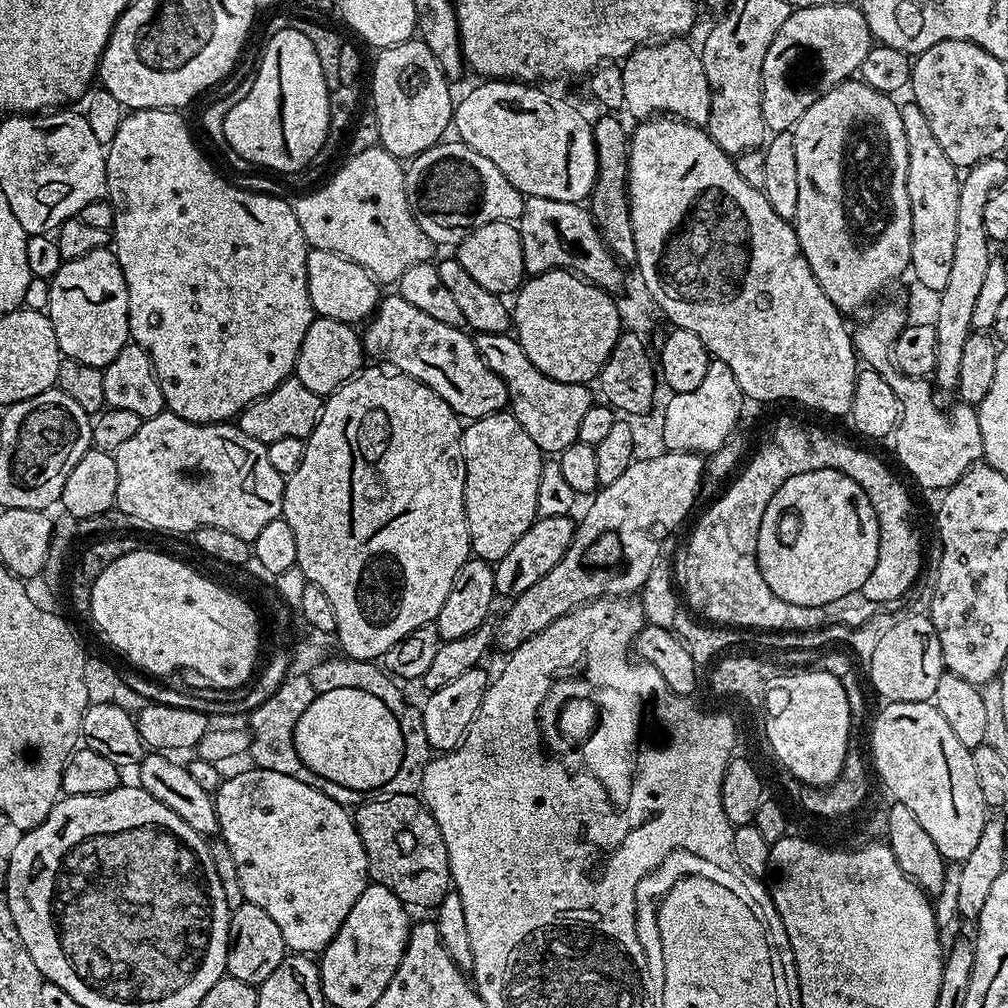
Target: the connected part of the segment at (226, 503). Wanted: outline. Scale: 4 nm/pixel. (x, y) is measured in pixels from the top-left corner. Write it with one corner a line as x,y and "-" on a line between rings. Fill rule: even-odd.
162,411
154,418
146,420
138,430
138,434
134,434
134,438
129,438
114,454
116,465
118,466
116,508
121,512
129,514
144,528
146,526
148,528
157,528
160,532
185,532
185,534
191,534
197,528
214,527
230,530
230,534
238,534
238,538
252,542
262,532
262,528
269,525
270,522
274,522
275,519
280,518
284,510
285,477
283,475
280,476
279,470
272,465
268,452
269,449
262,442
250,438
250,434
243,432
235,423
191,424
182,418
178,418
173,412

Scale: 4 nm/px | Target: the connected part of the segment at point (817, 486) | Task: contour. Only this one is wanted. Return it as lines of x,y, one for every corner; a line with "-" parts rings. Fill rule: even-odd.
823,468
796,474
782,482
774,498
770,498
758,530
756,561
766,586
770,586
782,602
790,602
794,606
826,606
826,602
835,602
846,594
859,592
866,578
870,578
874,562
878,562
879,545
880,527
874,506
870,506
870,498
866,498
858,482
846,474

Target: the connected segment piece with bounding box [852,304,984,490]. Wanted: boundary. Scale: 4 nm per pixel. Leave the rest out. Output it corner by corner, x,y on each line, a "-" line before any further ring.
888,304
885,308
880,308
877,312
872,312
857,328
852,332
852,345
856,348
856,355
867,367
874,369
894,390
894,394
900,403
900,422
896,426
894,441
896,440
896,456
900,459
900,464
921,484
924,488
940,488
947,490
963,478
975,464
981,463
984,454
984,439
980,423
976,417
977,409
970,404
953,403
954,406
949,412
943,412
936,405
937,393
933,385
927,379
916,380
912,376
904,376
897,372
896,365
892,363
892,347
897,338
902,334
906,326
905,309

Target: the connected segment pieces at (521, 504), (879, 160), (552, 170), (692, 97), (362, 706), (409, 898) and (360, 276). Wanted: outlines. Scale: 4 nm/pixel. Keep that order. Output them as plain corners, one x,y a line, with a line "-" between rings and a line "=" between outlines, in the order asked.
508,410
483,416
481,420
471,421
463,429
460,445
464,451
464,465
466,466
464,513
468,519
470,552
475,559
497,562
510,552
514,542
522,538
538,519
536,515
538,478
545,461
542,459
542,453
534,442
534,438
530,438
530,434
522,430
522,426
=
859,78
844,80
835,84
806,114
802,114
795,128
791,129
794,138
794,159
798,161
798,210
794,227
800,243
800,253
806,258
814,278
818,278
818,286
834,302
834,306
842,314
856,312
863,304
868,304
883,288
888,288
903,272
910,268
910,194
906,194
906,166
908,165
908,147
906,146
906,130
902,130
901,105
884,92
874,90
=
491,78
480,82
477,88
472,88
464,97
454,104
455,135
470,150
478,150
482,158
490,158
502,174
525,197
554,198
554,202
574,202
579,204
587,201
596,185
598,154
594,144
592,124
574,105
560,96
551,96
543,92
543,87
529,86
515,80
494,80
=
664,38
659,42
649,42
635,48
630,55
624,57
620,64
622,74
622,91
626,94
624,108
635,118
647,118
657,114
675,116
677,120
685,120
688,124
707,125
710,118
710,86
706,82
706,70
702,66
699,51
691,48
684,38
=
340,689
316,695
314,702
310,706
304,707
303,710
304,713
297,722
296,729
293,731
293,742
296,744
297,751
300,752
302,762
313,771
313,774
326,780
329,785
333,786
333,784
337,784
340,788
353,788
356,792
368,792
371,788
383,789
394,778
403,762
404,728
402,727
402,723
400,724
399,718
391,712
392,708
390,704
382,702
379,698
374,698
373,694
368,694
363,690
=
398,793
385,795
385,800
368,800
357,812
354,812
356,833
368,859
368,875
375,883
385,884
400,900
401,905
413,904
416,908
432,908
444,900
453,883
451,866
446,848
446,832
430,814
419,795
=
311,249
306,258
306,282
310,290
312,311
316,316
329,316
343,324
359,325
367,321
382,299
381,285
366,269
342,254

